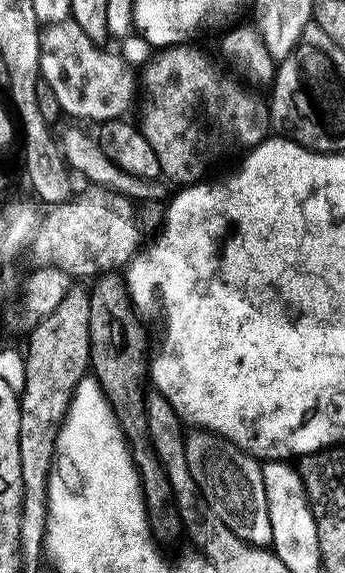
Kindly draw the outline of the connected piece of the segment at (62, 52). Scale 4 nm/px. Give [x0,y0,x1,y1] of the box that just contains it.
[40,18,137,122]

